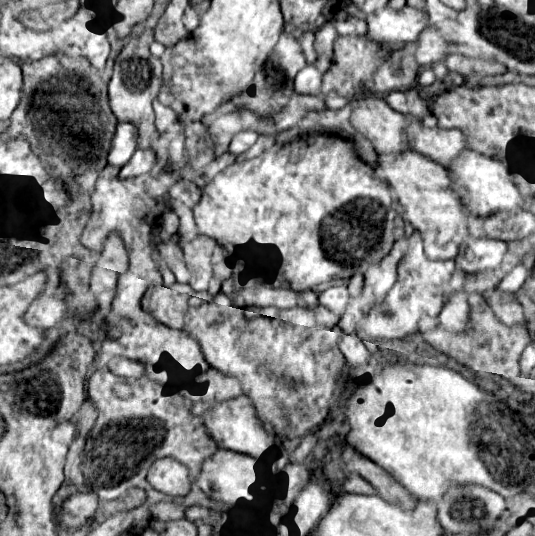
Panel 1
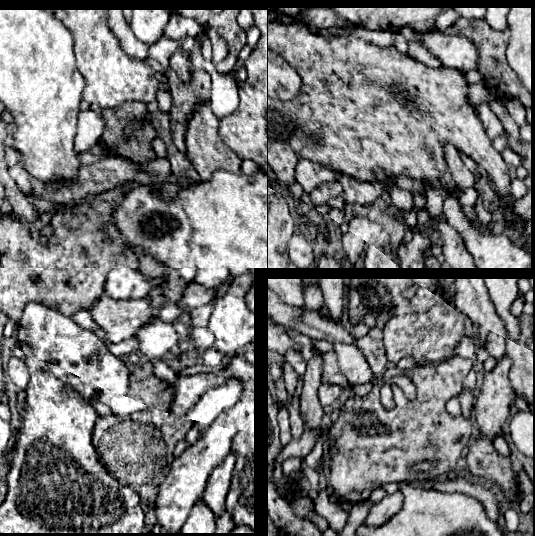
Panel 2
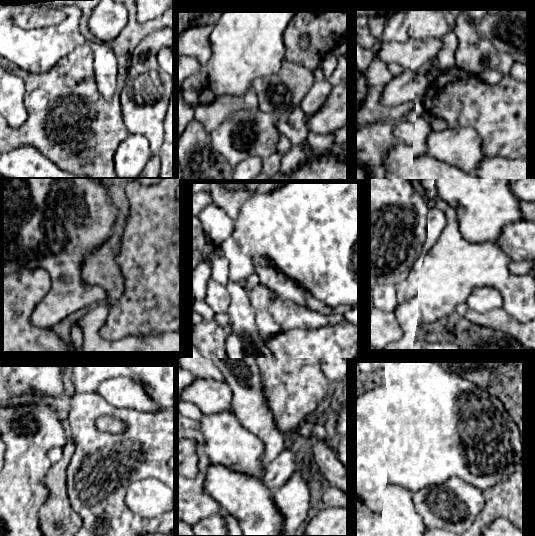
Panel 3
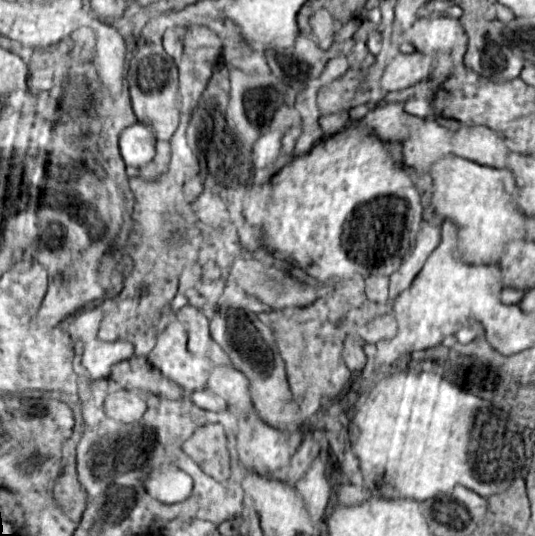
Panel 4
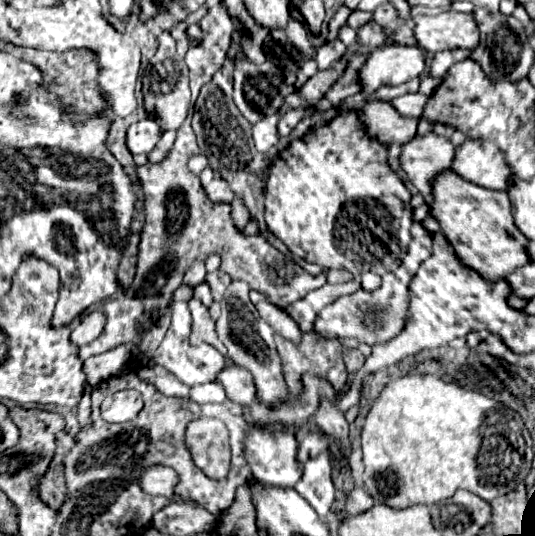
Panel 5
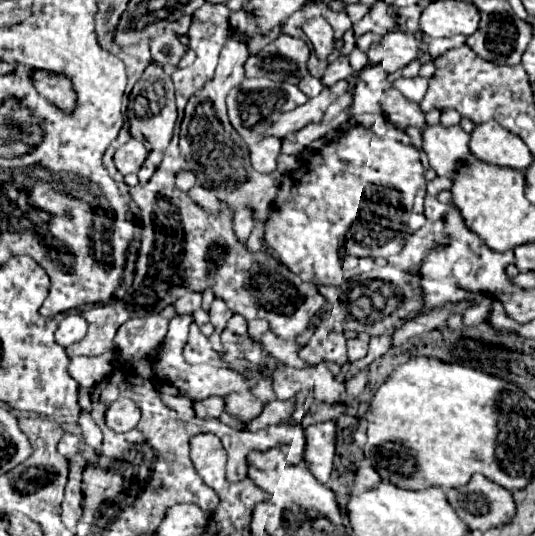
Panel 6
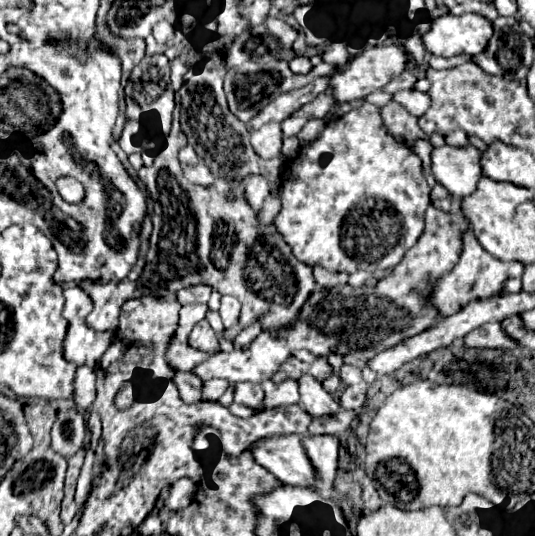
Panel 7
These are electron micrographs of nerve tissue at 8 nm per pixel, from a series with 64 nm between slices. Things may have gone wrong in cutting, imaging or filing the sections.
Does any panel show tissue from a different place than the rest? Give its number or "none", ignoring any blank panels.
2

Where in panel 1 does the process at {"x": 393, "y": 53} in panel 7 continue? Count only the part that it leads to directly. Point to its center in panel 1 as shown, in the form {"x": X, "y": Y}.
{"x": 528, "y": 46}

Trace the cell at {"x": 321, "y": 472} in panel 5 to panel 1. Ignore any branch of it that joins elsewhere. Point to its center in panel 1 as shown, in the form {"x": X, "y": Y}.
{"x": 305, "y": 512}

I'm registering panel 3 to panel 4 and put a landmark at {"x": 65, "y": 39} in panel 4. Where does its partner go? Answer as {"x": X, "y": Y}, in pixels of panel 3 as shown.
{"x": 62, "y": 59}

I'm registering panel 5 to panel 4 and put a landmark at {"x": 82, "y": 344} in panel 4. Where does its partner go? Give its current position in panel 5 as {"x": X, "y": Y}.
{"x": 88, "y": 350}

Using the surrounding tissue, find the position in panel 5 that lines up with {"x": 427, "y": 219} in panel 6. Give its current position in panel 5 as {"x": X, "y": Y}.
{"x": 419, "y": 240}

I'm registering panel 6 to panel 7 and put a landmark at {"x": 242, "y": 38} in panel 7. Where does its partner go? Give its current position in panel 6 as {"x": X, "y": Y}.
{"x": 249, "y": 54}

